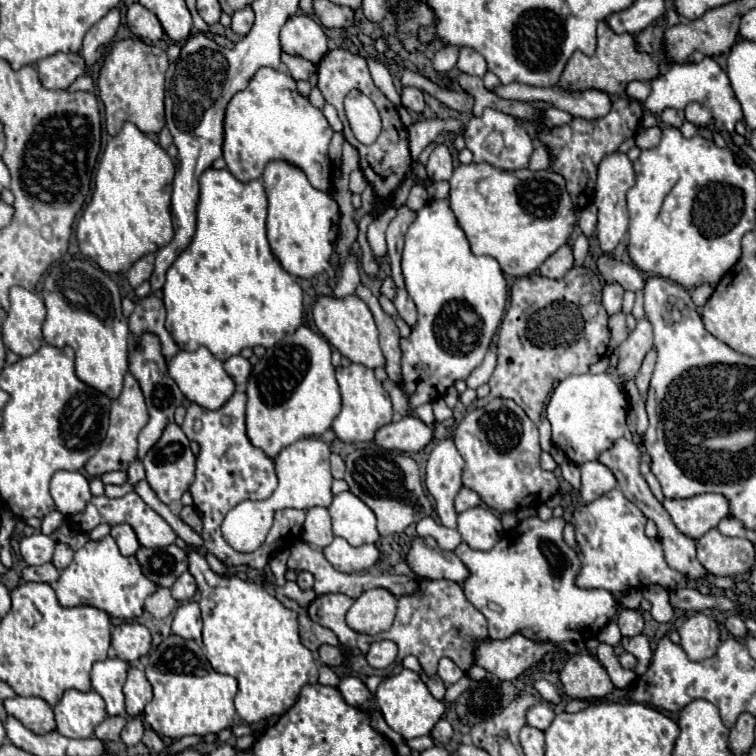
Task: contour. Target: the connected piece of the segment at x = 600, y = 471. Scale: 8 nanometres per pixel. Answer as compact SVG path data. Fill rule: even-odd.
M598 460L582 464L580 470L582 470L582 490L580 490L580 494L582 494L582 500L586 504L596 500L604 492L610 492L612 488L616 488L614 474L604 464L600 464Z

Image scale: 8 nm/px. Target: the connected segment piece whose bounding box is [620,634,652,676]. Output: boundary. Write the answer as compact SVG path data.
M640 634L640 636L622 636L622 642L626 652L634 654L638 658L638 666L634 672L638 672L638 676L642 676L646 670L648 670L648 664L650 664L650 658L652 658L652 650L650 650L650 640L646 634Z

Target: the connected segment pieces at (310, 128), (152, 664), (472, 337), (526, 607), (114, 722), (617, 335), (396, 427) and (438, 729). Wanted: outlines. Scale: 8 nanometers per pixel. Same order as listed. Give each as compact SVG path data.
M260 68L246 90L238 92L226 110L224 120L224 160L228 162L228 170L242 182L256 180L262 176L262 170L268 162L284 160L288 164L298 166L310 180L316 190L328 192L332 188L332 160L328 156L328 144L332 138L332 128L324 114L310 104L306 96L296 90L296 82L286 70L274 68Z
M170 634L162 644L152 648L148 654L146 678L154 688L154 698L146 704L144 718L154 732L180 740L190 734L216 734L232 726L236 714L232 700L238 682L228 674L216 672L194 640Z
M432 200L418 210L416 220L406 232L400 264L406 290L418 310L418 320L410 336L400 338L400 386L412 410L442 398L456 380L466 380L482 364L504 316L508 292L498 262L490 256L474 256L470 252L448 200Z
M538 516L522 520L514 530L508 530L492 550L472 550L468 544L460 544L454 552L470 570L464 582L466 598L486 616L488 632L492 640L504 640L512 634L524 634L532 640L562 642L586 642L596 638L598 632L616 616L616 596L608 590L586 590L576 586L576 572L580 572L578 554L564 542L564 518L550 518L548 522Z
M108 716L104 722L100 722L96 726L94 736L104 740L104 742L118 742L120 740L120 732L126 726L126 718L124 716Z
M624 312L610 316L610 332L612 332L612 340L610 340L612 348L616 348L620 342L626 340L628 328L626 328L626 314Z
M404 416L400 422L390 422L374 436L374 444L384 450L418 452L432 440L432 428L416 416Z
M440 720L440 722L438 722L434 728L432 728L430 736L432 736L436 742L446 744L446 742L450 740L450 736L452 736L452 726L450 726L446 720Z

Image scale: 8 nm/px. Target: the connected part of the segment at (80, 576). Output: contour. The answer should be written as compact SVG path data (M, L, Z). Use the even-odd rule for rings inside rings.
M104 536L98 542L88 540L86 546L74 554L72 564L62 570L56 582L56 596L62 606L72 608L88 604L122 620L140 618L144 612L144 600L156 590L158 586L144 576L136 556L122 556L112 536Z

